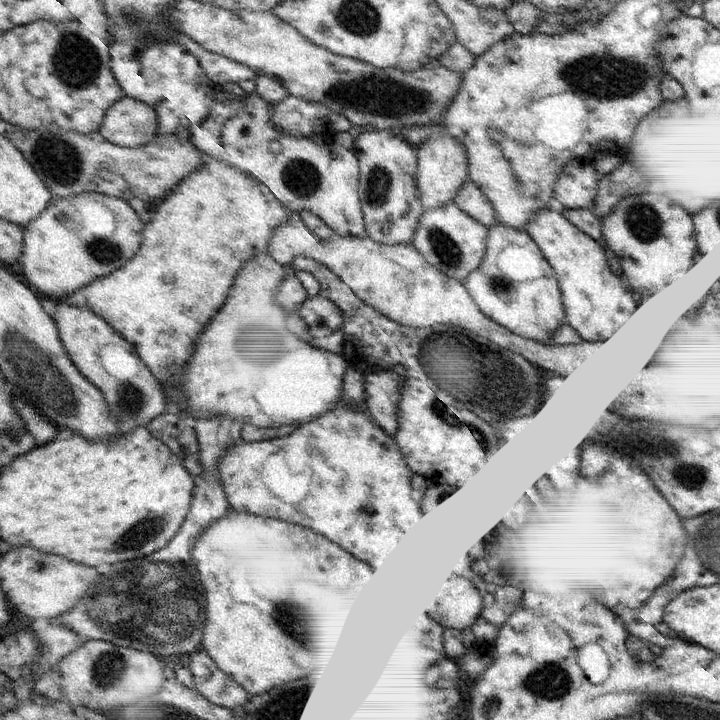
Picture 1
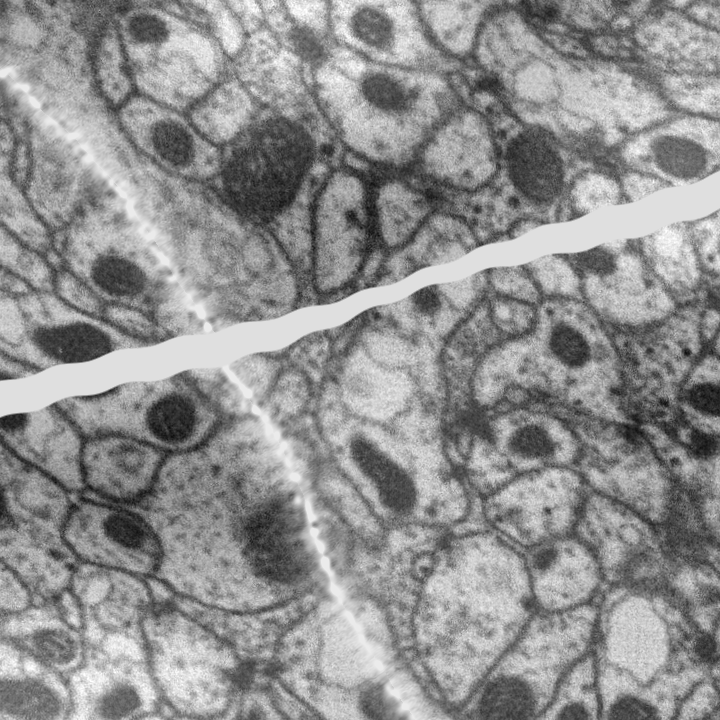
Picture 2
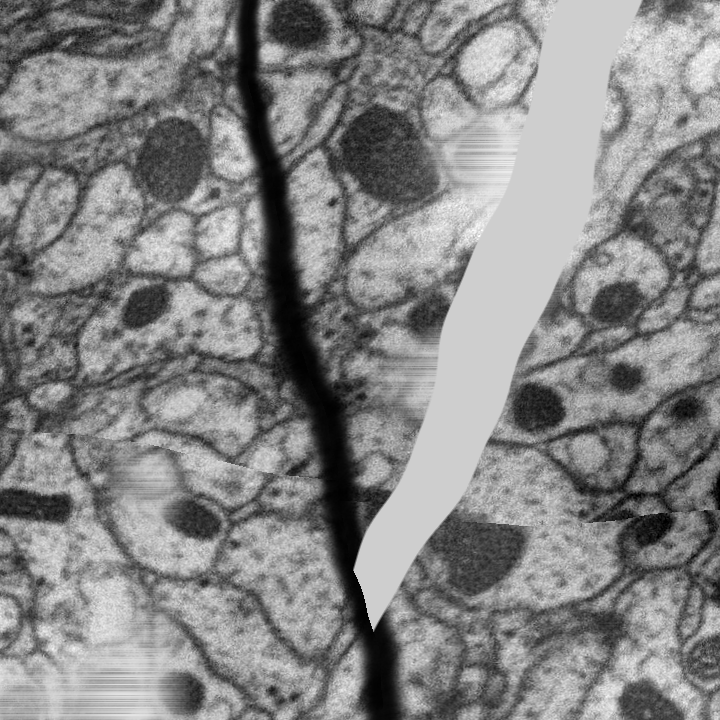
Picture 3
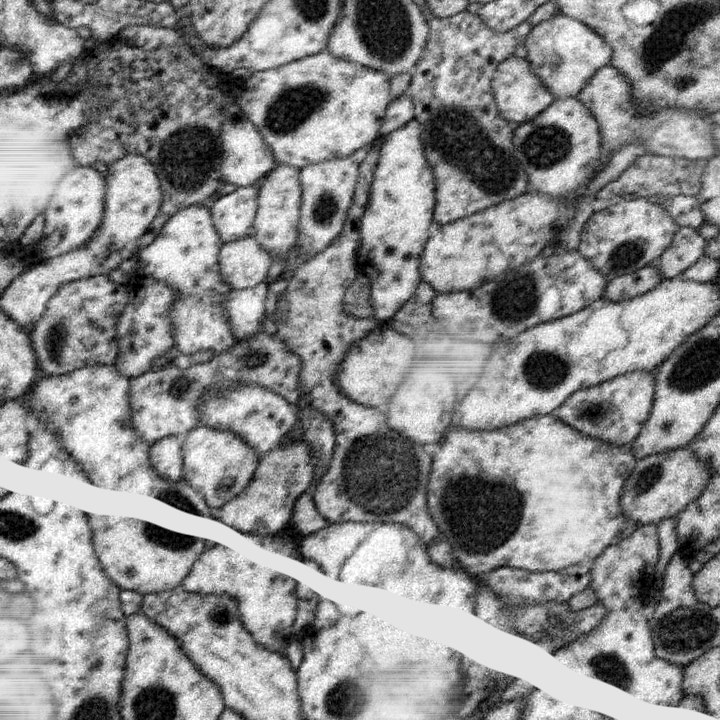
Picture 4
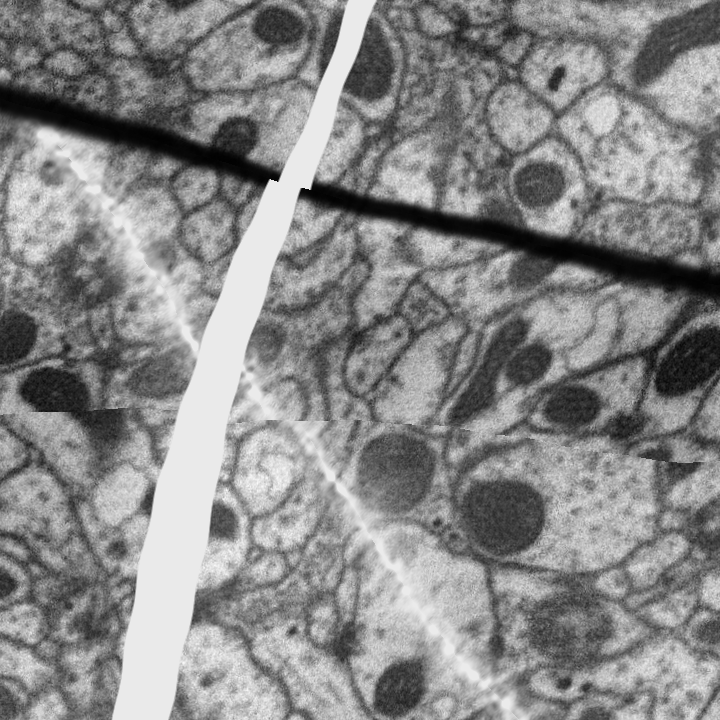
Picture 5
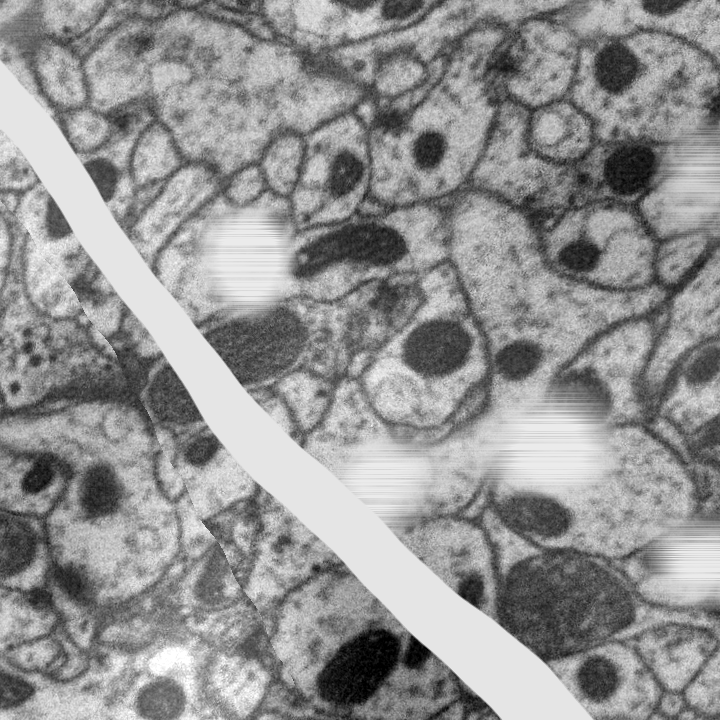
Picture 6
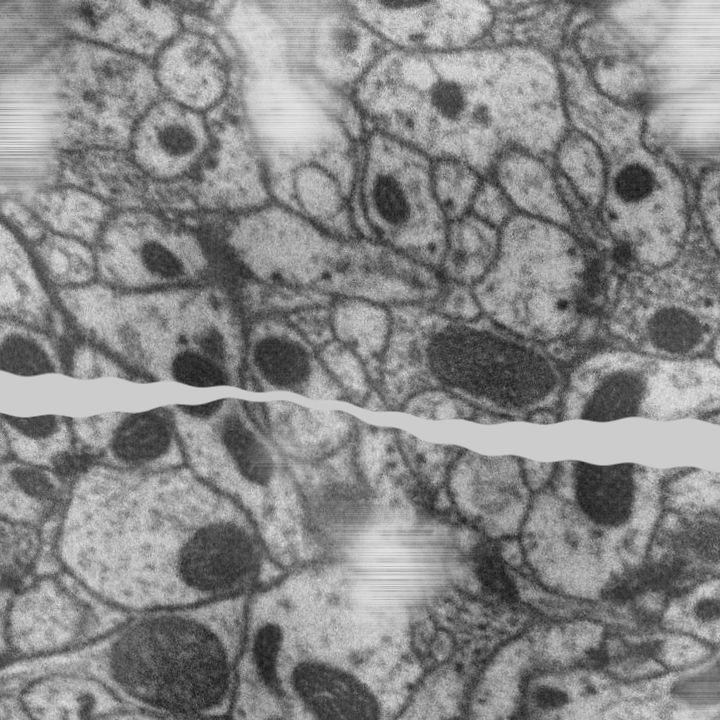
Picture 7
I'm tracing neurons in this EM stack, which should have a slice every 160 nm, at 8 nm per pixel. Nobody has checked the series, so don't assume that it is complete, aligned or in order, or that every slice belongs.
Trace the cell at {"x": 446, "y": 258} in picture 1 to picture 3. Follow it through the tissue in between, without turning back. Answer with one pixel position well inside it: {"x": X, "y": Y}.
{"x": 225, "y": 277}

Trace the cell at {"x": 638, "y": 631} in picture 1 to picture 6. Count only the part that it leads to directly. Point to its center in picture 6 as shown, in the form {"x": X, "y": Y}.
{"x": 32, "y": 656}

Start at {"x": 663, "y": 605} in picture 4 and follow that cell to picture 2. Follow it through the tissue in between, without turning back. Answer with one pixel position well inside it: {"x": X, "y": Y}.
{"x": 40, "y": 629}

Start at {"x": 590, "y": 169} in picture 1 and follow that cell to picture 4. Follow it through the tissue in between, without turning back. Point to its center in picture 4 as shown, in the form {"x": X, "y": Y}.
{"x": 133, "y": 195}

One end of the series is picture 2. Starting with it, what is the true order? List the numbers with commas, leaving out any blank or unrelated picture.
2, 3, 4, 5, 7, 6, 1

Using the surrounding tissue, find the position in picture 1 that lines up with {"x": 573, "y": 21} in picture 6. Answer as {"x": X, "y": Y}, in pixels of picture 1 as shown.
{"x": 146, "y": 42}

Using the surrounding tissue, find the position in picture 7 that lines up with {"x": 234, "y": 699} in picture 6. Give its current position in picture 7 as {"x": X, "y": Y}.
{"x": 474, "y": 698}

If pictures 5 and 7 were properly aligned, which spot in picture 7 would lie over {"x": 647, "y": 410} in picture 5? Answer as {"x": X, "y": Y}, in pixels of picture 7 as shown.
{"x": 65, "y": 451}

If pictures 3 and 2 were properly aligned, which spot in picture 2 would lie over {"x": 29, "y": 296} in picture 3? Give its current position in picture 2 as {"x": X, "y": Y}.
{"x": 676, "y": 331}

